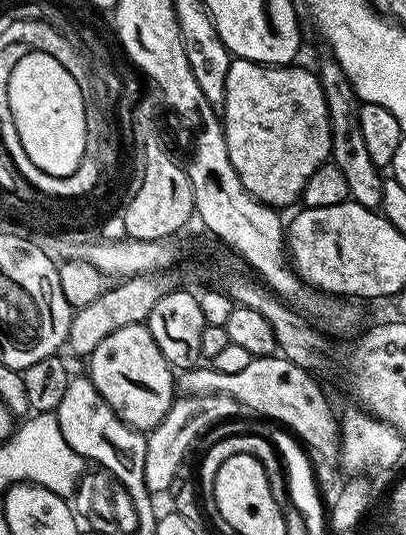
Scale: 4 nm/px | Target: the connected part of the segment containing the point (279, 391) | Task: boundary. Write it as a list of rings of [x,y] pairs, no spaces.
[[[269,356],[266,358],[253,358],[250,364],[246,364],[246,368],[242,368],[242,372],[218,372],[217,370],[213,370],[209,368],[207,365],[201,364],[196,367],[195,370],[185,370],[183,373],[179,375],[178,378],[178,386],[181,391],[185,395],[190,394],[228,394],[230,395],[237,404],[237,407],[243,408],[244,406],[248,410],[253,410],[256,414],[261,414],[264,418],[273,418],[276,422],[281,422],[284,426],[289,426],[290,429],[293,430],[294,433],[297,434],[298,437],[301,438],[302,441],[305,442],[306,445],[309,446],[310,449],[313,450],[316,454],[321,454],[324,458],[332,458],[335,459],[338,454],[338,426],[337,423],[334,421],[334,414],[332,418],[332,410],[328,407],[328,402],[324,399],[324,394],[322,391],[316,387],[316,382],[311,373],[309,371],[303,370],[298,364],[294,364],[290,359],[285,358],[283,356]]]

